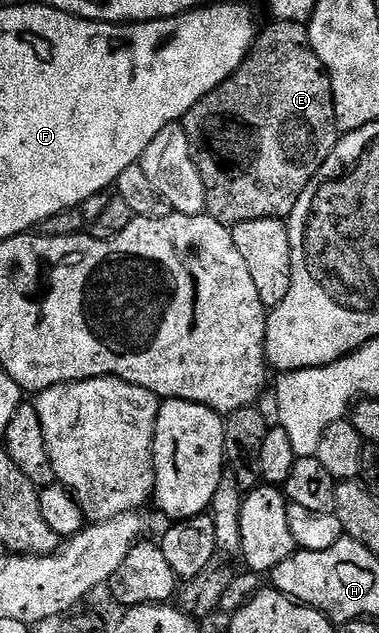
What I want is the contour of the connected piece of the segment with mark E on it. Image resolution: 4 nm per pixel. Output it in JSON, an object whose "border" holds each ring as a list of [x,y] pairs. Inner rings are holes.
{"border":[[[275,20],[271,22],[268,28],[260,27],[255,40],[251,44],[249,54],[237,66],[237,70],[225,82],[221,82],[193,110],[189,110],[182,118],[182,126],[185,134],[189,138],[189,150],[197,170],[201,174],[201,182],[205,182],[205,198],[207,199],[206,215],[212,216],[217,222],[234,226],[241,222],[249,222],[253,218],[273,218],[274,220],[283,220],[291,215],[293,206],[297,206],[297,198],[305,194],[305,186],[321,170],[323,163],[329,158],[329,154],[334,150],[335,143],[339,141],[340,131],[335,124],[335,103],[333,102],[333,90],[331,89],[331,79],[323,69],[323,64],[317,58],[313,46],[309,42],[307,33],[307,24],[298,24],[297,22],[285,22],[284,20]]]}

